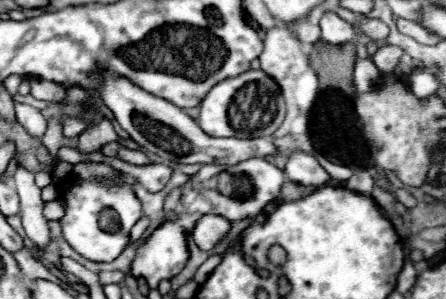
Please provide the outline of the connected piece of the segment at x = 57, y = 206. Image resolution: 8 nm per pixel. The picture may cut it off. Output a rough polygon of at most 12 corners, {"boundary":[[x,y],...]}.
{"boundary":[[62,195],[44,204],[48,221],[58,221],[65,212]]}

